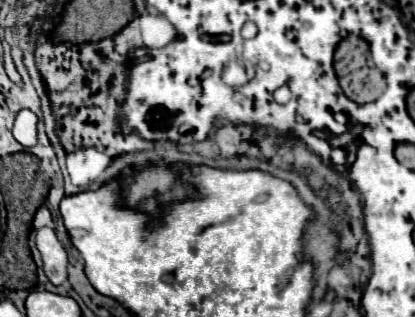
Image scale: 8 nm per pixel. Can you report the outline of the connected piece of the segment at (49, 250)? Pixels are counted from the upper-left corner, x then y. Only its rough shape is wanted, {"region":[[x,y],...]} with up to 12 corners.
{"region":[[42,227],[36,243],[54,285],[68,279],[68,253],[56,231]]}

